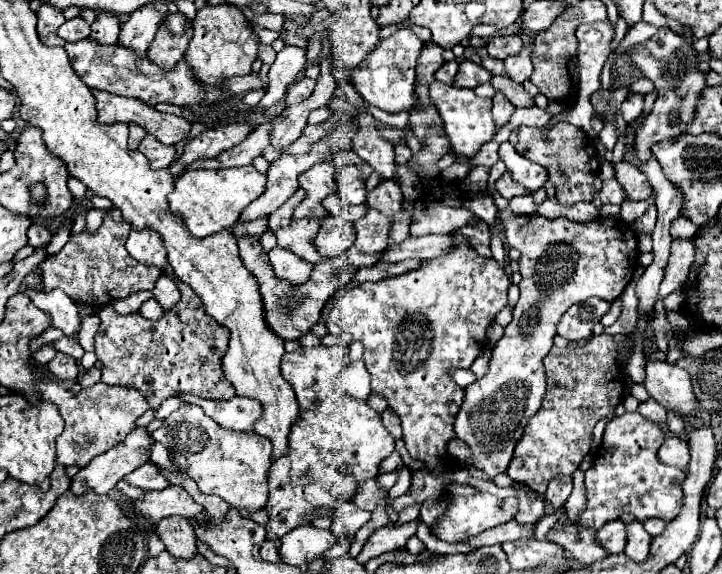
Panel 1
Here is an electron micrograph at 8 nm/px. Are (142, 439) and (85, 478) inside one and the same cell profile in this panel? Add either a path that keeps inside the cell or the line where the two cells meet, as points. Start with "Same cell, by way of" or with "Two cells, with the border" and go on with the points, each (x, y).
Same cell, by way of (117, 464)

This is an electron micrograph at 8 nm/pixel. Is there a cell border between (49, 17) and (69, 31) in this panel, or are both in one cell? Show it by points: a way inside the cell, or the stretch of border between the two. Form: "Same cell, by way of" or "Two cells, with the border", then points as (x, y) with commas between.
Two cells, with the border (67, 21), (58, 29), (57, 32), (57, 34), (62, 39), (64, 39), (64, 41), (67, 42)

